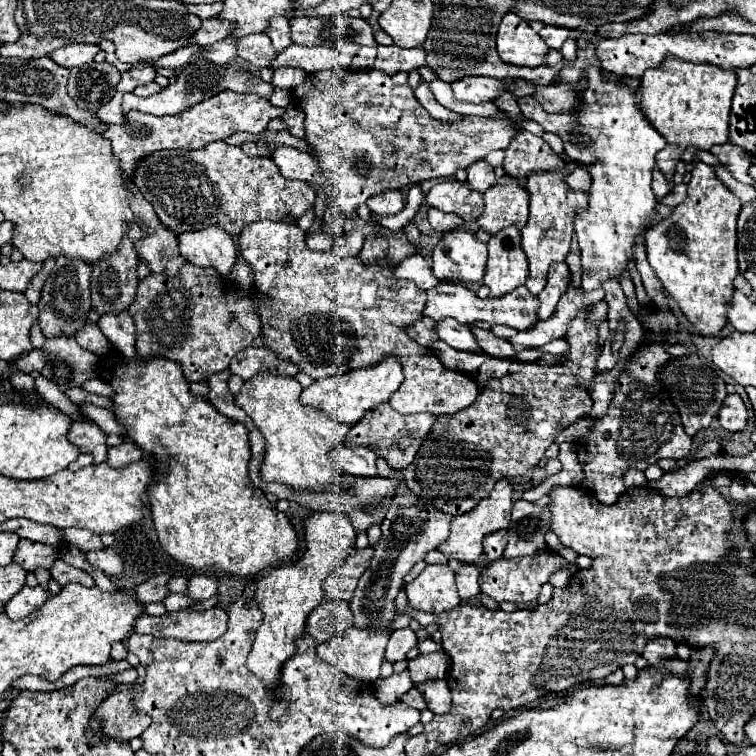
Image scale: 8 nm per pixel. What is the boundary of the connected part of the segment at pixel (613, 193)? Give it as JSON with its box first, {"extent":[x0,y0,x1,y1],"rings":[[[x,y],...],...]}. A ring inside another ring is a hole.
{"extent":[519,51,667,291],"rings":[[[577,51],[577,61],[573,67],[563,67],[561,77],[565,83],[573,83],[581,77],[581,73],[587,73],[589,85],[583,91],[583,107],[577,113],[571,115],[549,115],[545,111],[527,111],[525,97],[521,97],[519,107],[523,109],[523,115],[527,119],[537,121],[545,131],[557,133],[565,143],[565,153],[573,161],[579,161],[587,165],[587,171],[593,177],[593,185],[589,191],[589,207],[585,211],[579,211],[579,217],[575,221],[575,233],[579,239],[581,249],[581,265],[583,265],[583,291],[599,289],[609,279],[621,279],[621,275],[629,275],[629,263],[633,263],[633,247],[637,245],[637,237],[645,235],[645,231],[651,227],[651,219],[657,215],[657,197],[651,189],[653,181],[653,167],[655,167],[655,155],[667,145],[665,139],[649,127],[649,121],[641,113],[639,107],[639,93],[629,93],[625,85],[605,83],[601,79],[601,67],[597,61],[593,61],[593,53],[581,53]]]}

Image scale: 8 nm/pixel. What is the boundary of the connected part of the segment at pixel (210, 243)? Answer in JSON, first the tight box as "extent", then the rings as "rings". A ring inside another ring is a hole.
{"extent":[179,229,237,279],"rings":[[[203,229],[199,233],[179,235],[179,253],[193,265],[213,267],[221,277],[229,279],[237,263],[237,247],[223,229]]]}

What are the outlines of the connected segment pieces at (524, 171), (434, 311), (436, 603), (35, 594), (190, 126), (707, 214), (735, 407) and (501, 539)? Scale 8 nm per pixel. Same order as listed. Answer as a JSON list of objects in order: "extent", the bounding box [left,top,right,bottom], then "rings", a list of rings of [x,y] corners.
[{"extent":[505,129,567,187],"rings":[[[519,129],[505,149],[505,175],[515,179],[521,187],[527,185],[527,177],[533,171],[559,171],[565,167],[567,161],[553,153],[553,149],[541,137],[525,129]]]},{"extent":[423,281,539,331],"rings":[[[443,281],[437,287],[431,287],[425,291],[427,293],[427,303],[423,309],[423,315],[433,317],[435,321],[443,321],[447,317],[457,319],[459,323],[473,323],[473,321],[487,321],[489,325],[501,323],[507,327],[513,327],[517,331],[527,331],[535,327],[537,323],[537,309],[539,309],[539,299],[533,297],[525,287],[515,289],[513,293],[501,297],[501,299],[479,299],[475,291],[465,287],[463,283],[453,283],[453,281]]]},{"extent":[405,565,461,613],"rings":[[[427,565],[421,575],[405,585],[409,605],[423,613],[455,609],[461,599],[455,587],[455,573],[447,565]]]},{"extent":[5,585,47,619],"rings":[[[37,585],[37,587],[23,587],[19,593],[15,593],[9,603],[5,605],[5,611],[9,613],[11,619],[21,619],[27,617],[29,613],[37,611],[45,601],[47,601],[47,593]]]},{"extent":[103,91,285,179],"rings":[[[221,91],[213,95],[207,101],[201,101],[193,105],[191,109],[183,111],[181,115],[165,115],[155,117],[147,113],[129,113],[127,123],[123,125],[109,125],[109,129],[103,133],[103,137],[111,139],[113,153],[121,159],[121,169],[127,179],[131,179],[133,169],[137,161],[151,151],[161,149],[201,149],[211,141],[219,141],[229,137],[237,131],[247,133],[261,133],[271,119],[281,118],[285,109],[273,107],[269,101],[255,93],[233,93],[233,91]]]},{"extent":[645,161,741,339],"rings":[[[693,161],[687,197],[673,215],[659,221],[645,235],[647,261],[657,273],[663,289],[675,299],[691,327],[705,339],[717,337],[729,323],[727,313],[733,299],[733,279],[739,275],[735,221],[741,201],[717,179],[711,165]]]},{"extent":[719,393,749,433],"rings":[[[737,393],[727,395],[725,405],[721,407],[721,413],[719,413],[719,423],[723,429],[727,429],[731,433],[739,433],[739,431],[747,429],[747,423],[749,423],[747,407]]]},{"extent":[483,529,507,561],"rings":[[[507,529],[493,531],[483,541],[483,553],[487,561],[497,561],[503,557],[503,551],[507,547]]]}]

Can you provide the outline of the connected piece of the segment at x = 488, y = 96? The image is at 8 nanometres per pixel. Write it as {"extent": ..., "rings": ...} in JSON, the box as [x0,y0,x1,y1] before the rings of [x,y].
{"extent":[453,77,505,103],"rings":[[[463,77],[461,81],[453,83],[455,99],[467,103],[495,101],[503,93],[505,93],[505,85],[501,85],[501,81],[491,77]]]}

